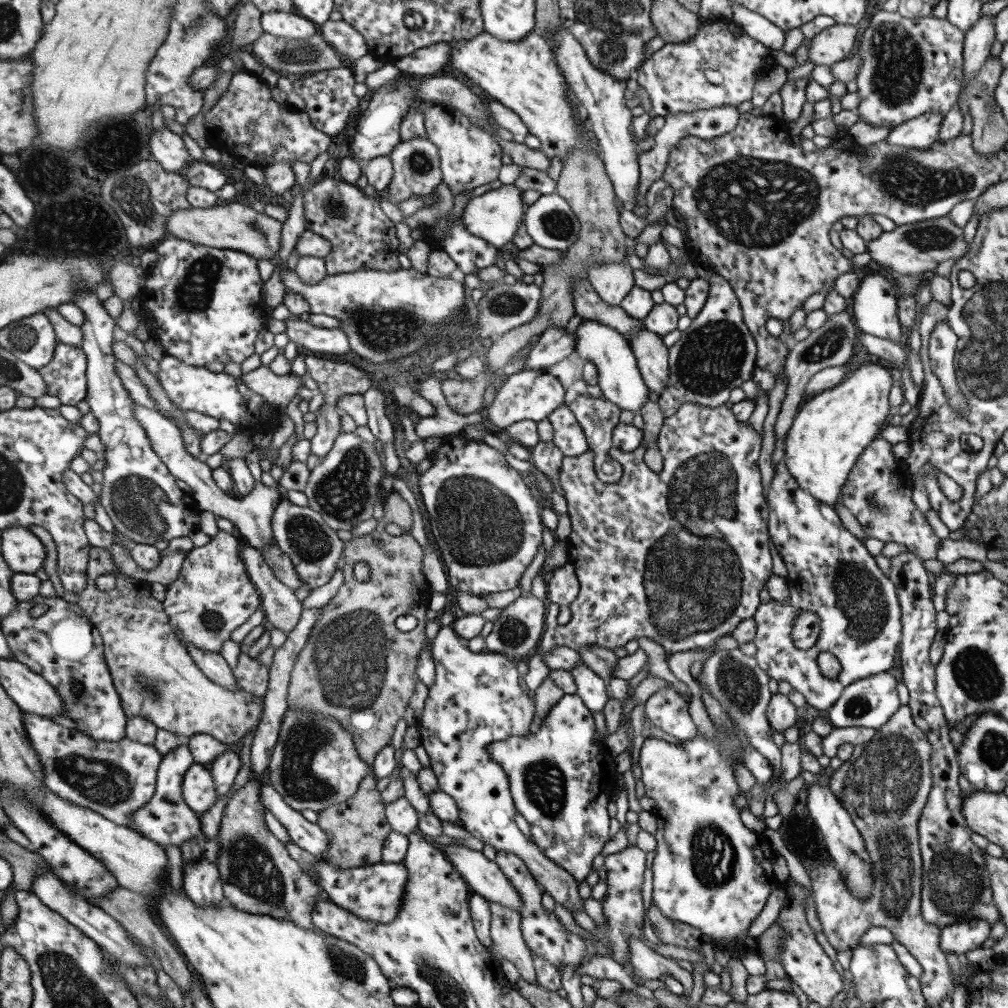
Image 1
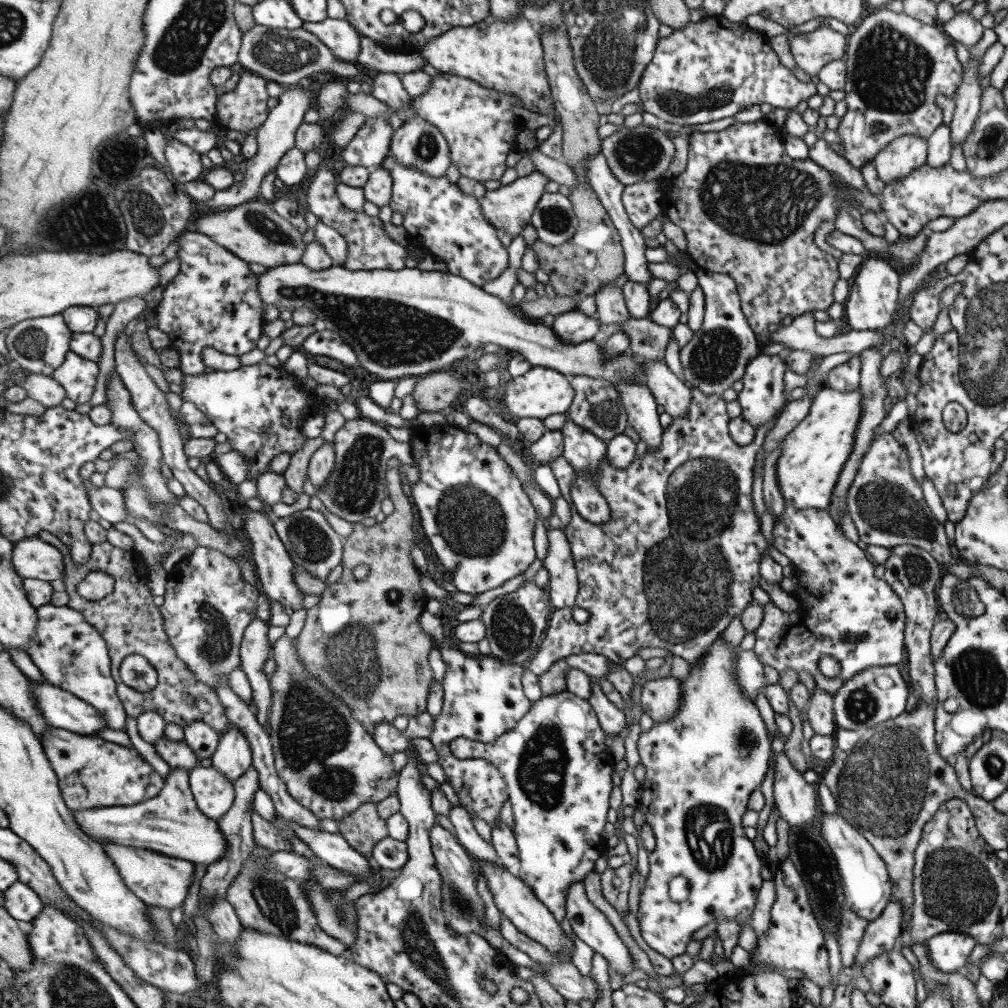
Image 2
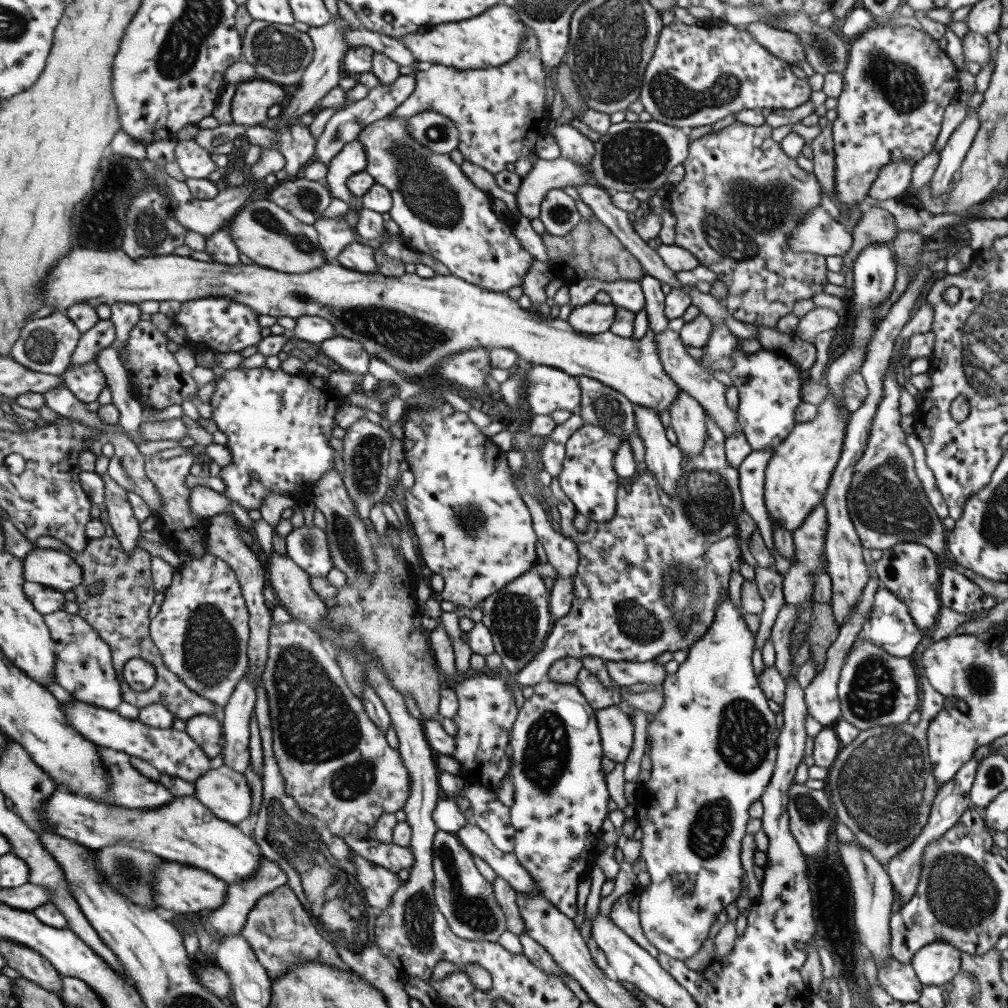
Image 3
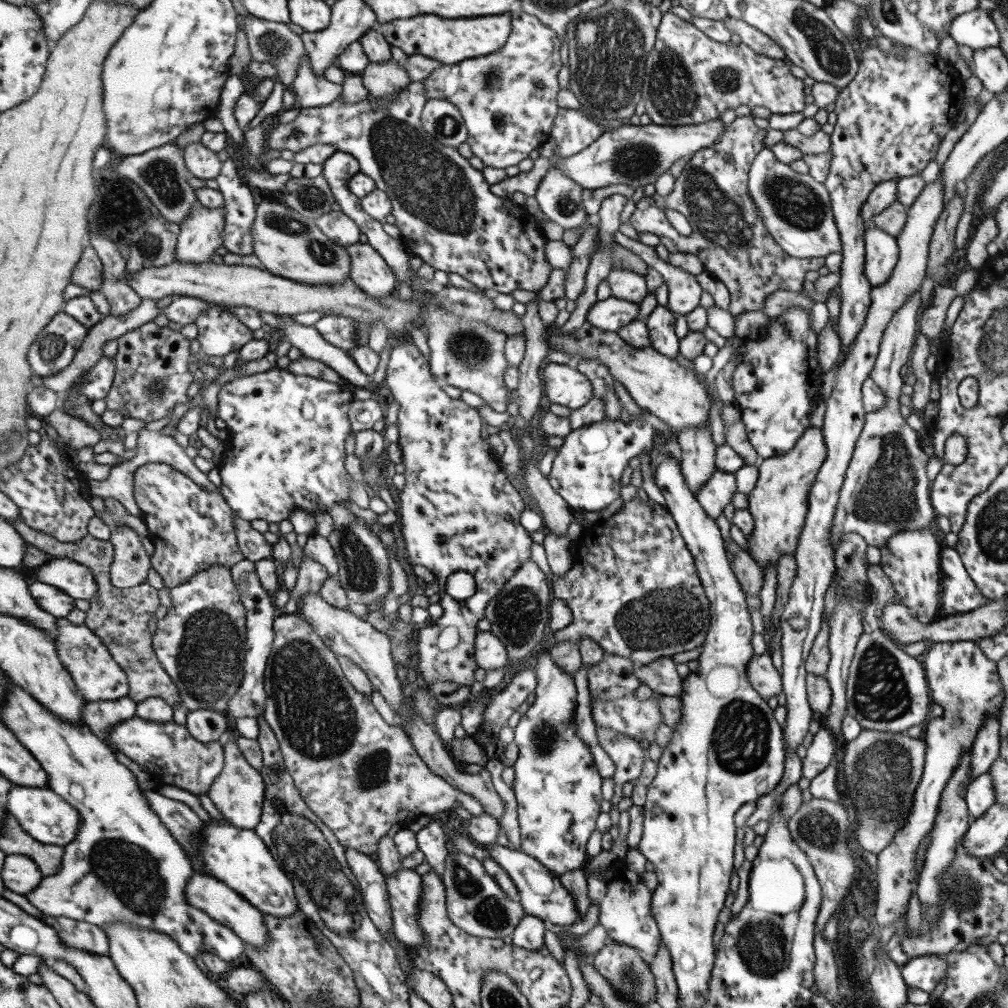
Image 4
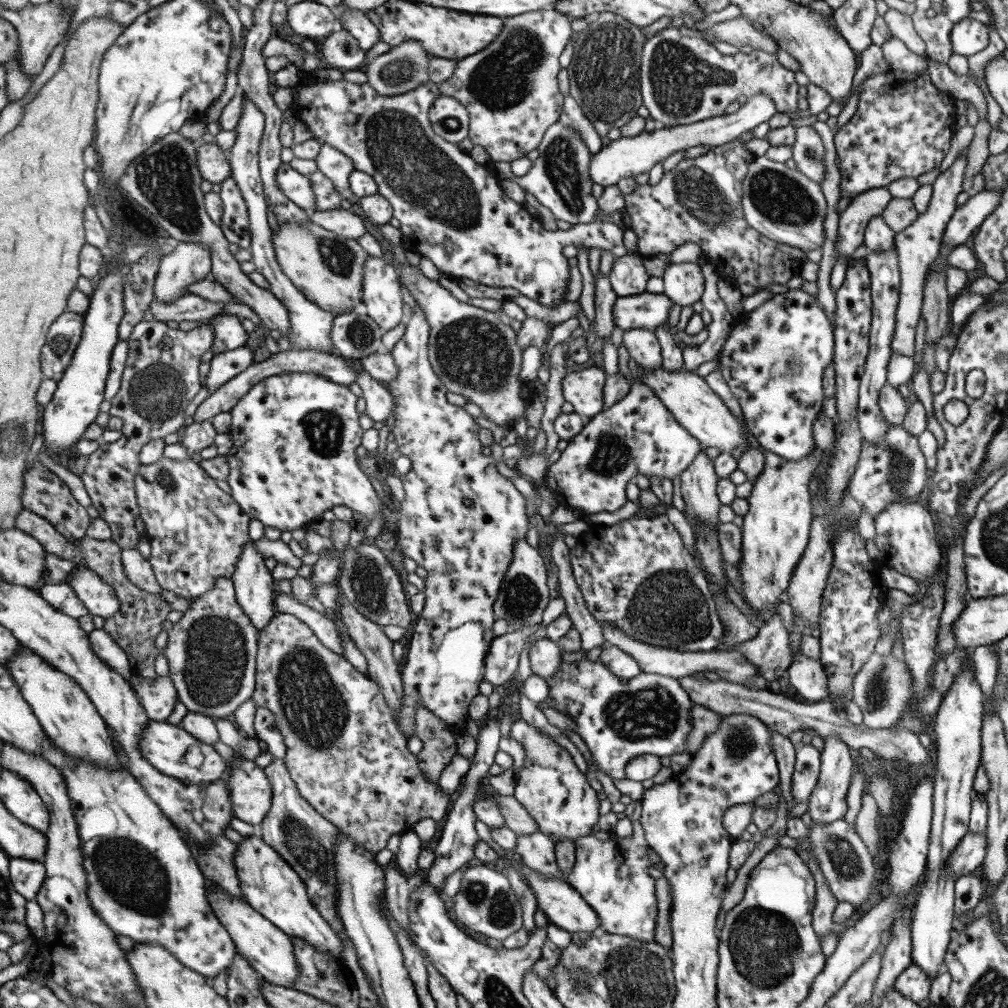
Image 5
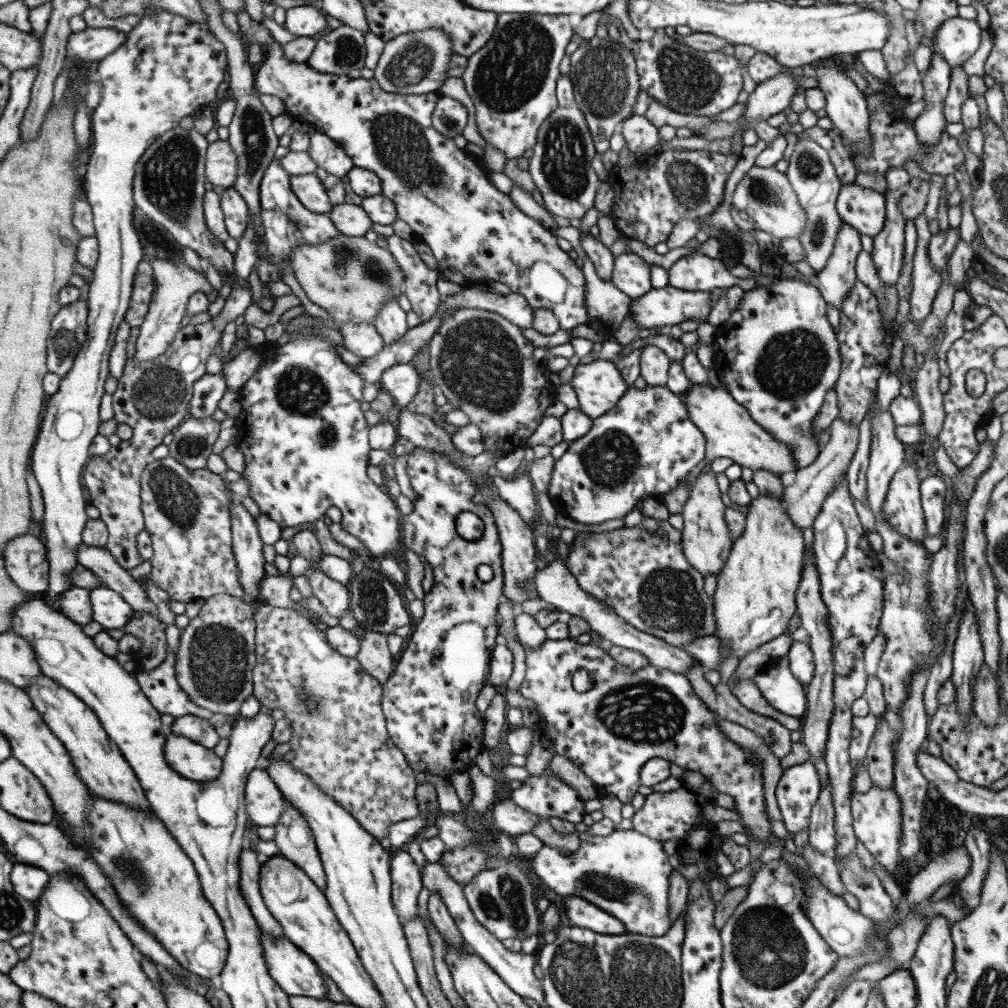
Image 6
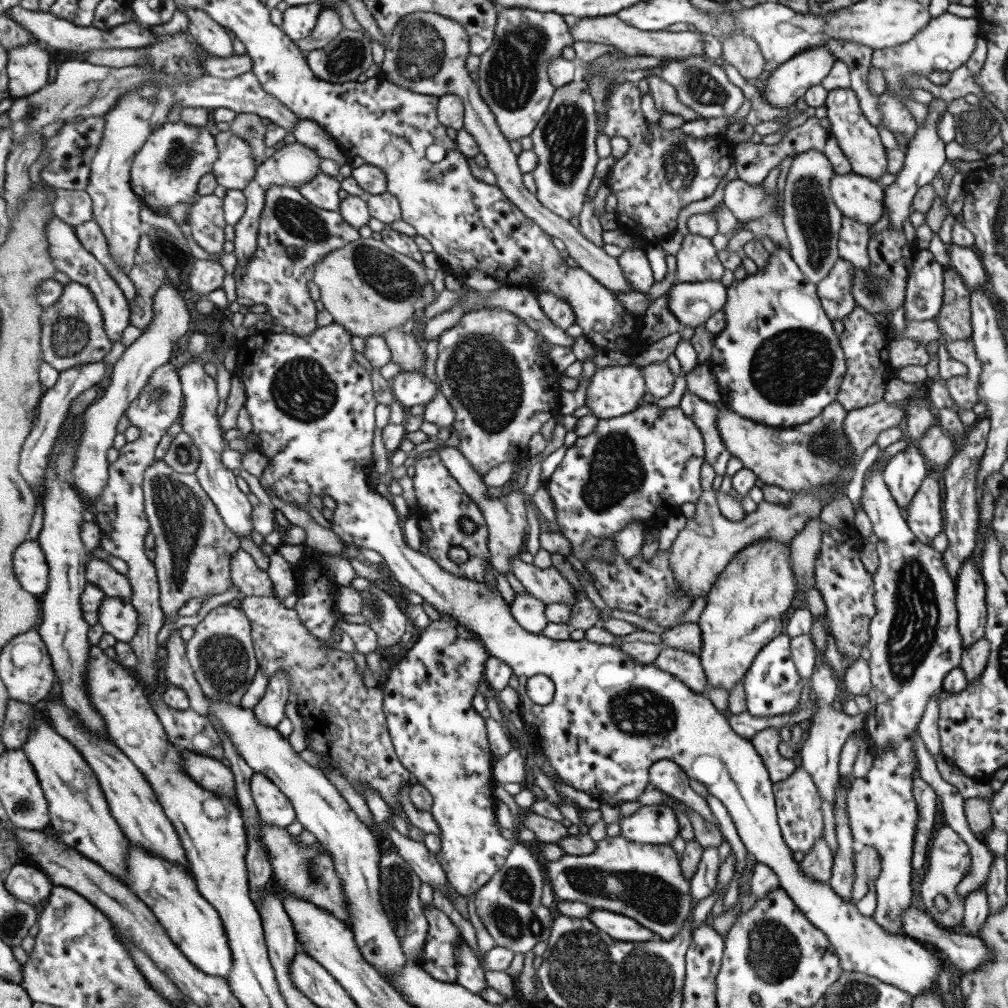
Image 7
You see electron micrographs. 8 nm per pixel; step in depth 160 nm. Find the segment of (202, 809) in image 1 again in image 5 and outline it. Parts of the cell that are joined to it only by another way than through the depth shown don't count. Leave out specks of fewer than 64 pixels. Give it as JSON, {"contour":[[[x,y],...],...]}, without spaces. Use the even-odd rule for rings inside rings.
{"contour":[[[241,759],[230,772],[228,792],[234,816],[244,823],[262,824],[273,806],[274,790],[264,768]]]}

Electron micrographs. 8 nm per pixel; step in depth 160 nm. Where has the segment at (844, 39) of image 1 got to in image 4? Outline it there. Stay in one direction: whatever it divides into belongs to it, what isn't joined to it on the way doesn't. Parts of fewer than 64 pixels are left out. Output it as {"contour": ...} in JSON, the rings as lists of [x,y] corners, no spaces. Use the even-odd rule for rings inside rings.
{"contour":[[[725,16],[722,22],[730,32],[735,32],[739,36],[741,43],[745,43],[757,54],[767,55],[769,58],[779,60],[786,58],[785,51],[778,44],[775,44],[772,38],[769,38],[754,26],[749,26],[749,23],[728,16]]]}

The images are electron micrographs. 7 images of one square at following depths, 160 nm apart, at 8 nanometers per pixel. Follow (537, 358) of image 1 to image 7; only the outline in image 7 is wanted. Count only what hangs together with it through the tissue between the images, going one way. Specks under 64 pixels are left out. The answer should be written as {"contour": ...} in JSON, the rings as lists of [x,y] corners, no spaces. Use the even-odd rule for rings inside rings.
{"contour":[[[720,280],[679,282],[668,290],[667,308],[681,325],[703,325],[726,301],[726,288]]]}

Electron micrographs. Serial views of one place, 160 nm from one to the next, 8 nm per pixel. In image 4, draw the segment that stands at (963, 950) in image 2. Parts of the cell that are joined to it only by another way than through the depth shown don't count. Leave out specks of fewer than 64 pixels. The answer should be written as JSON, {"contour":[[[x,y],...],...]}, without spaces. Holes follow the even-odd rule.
{"contour":[[[924,955],[911,958],[901,966],[900,972],[906,986],[930,993],[937,982],[946,977],[946,969],[944,956]]]}

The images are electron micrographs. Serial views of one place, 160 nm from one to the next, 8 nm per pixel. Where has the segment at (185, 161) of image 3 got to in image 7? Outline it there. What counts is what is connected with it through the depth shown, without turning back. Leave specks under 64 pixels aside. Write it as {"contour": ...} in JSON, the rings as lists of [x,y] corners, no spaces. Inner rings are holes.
{"contour":[[[232,130],[216,134],[219,158],[212,174],[216,182],[227,190],[243,190],[255,178],[259,170],[253,146]]]}

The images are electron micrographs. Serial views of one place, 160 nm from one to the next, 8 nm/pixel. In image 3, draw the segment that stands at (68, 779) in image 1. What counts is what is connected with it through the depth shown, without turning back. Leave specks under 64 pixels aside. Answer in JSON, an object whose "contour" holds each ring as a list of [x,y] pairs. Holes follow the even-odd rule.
{"contour":[[[100,746],[100,757],[108,766],[108,774],[112,775],[112,802],[119,802],[124,808],[146,811],[160,809],[177,797],[159,781],[153,781],[135,769],[130,754]]]}

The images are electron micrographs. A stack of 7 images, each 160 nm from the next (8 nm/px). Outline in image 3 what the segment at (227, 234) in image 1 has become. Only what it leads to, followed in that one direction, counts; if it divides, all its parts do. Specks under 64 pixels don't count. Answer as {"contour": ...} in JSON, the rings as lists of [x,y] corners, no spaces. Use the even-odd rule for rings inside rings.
{"contour":[[[271,198],[249,203],[223,229],[231,233],[241,254],[257,265],[289,274],[301,274],[329,264],[327,258],[324,258],[324,251],[320,249],[315,227],[303,222]]]}

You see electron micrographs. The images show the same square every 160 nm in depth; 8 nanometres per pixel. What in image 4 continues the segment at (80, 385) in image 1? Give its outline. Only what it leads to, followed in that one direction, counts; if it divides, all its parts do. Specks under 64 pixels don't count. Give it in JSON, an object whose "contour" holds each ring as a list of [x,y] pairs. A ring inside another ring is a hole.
{"contour":[[[114,357],[104,358],[97,362],[97,366],[89,370],[89,374],[81,380],[81,383],[85,383],[84,397],[89,401],[103,400],[107,398],[111,386],[113,386],[113,380],[115,380],[115,366]]]}

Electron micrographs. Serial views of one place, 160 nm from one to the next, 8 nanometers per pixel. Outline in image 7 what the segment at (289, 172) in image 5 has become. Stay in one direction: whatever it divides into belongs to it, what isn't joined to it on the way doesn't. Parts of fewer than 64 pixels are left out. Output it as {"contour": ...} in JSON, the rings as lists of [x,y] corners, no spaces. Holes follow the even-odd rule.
{"contour":[[[319,172],[306,185],[298,189],[315,206],[321,207],[323,210],[338,210],[340,203],[340,199],[337,197],[337,191],[340,189],[339,179]]]}

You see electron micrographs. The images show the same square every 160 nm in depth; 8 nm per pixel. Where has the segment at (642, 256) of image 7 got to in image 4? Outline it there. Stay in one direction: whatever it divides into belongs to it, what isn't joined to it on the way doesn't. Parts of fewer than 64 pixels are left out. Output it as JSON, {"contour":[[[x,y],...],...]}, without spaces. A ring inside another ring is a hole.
{"contour":[[[613,268],[606,276],[606,280],[611,291],[610,296],[613,298],[640,303],[646,295],[645,280],[640,274]]]}

